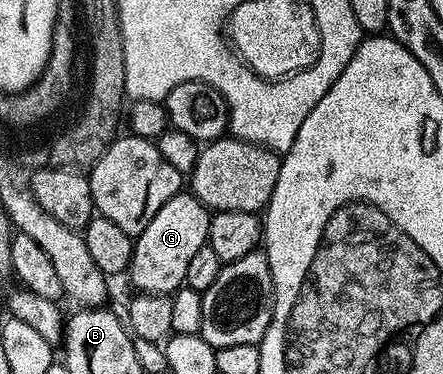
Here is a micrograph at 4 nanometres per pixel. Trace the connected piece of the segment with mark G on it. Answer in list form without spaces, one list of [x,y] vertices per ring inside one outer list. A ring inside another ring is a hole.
[[[191,192],[176,194],[146,224],[141,234],[135,235],[132,247],[132,263],[128,265],[127,275],[131,289],[141,294],[173,295],[185,285],[184,277],[190,260],[208,241],[208,229],[212,214],[196,195]]]

